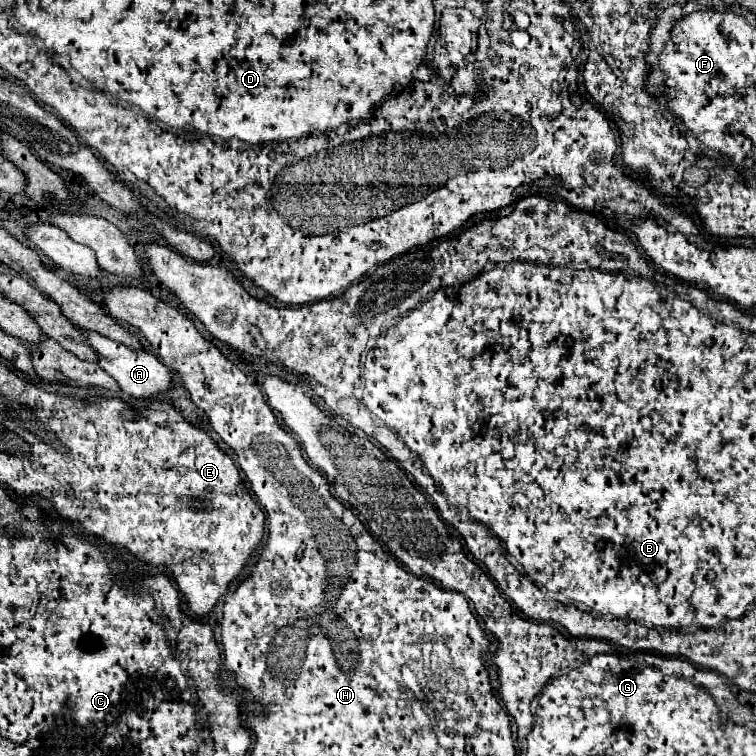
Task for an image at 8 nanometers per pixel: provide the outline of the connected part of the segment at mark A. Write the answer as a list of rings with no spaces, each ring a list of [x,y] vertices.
[[[76,327],[76,329],[84,335],[86,343],[96,351],[96,355],[98,355],[96,363],[118,383],[118,387],[124,395],[132,395],[132,397],[140,397],[140,399],[154,399],[154,395],[168,389],[170,379],[172,379],[172,371],[168,371],[152,353],[130,349],[130,347],[126,347],[118,341],[112,341],[96,331],[88,331],[88,329],[84,331],[80,327]]]

